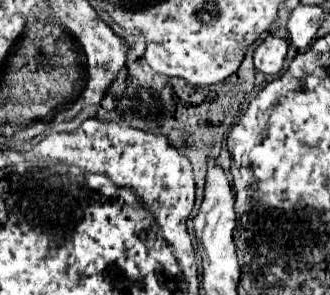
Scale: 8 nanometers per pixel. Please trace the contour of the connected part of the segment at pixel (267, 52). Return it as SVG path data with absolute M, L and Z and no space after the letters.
M269 34L253 54L253 64L263 74L279 74L287 56L287 40Z

